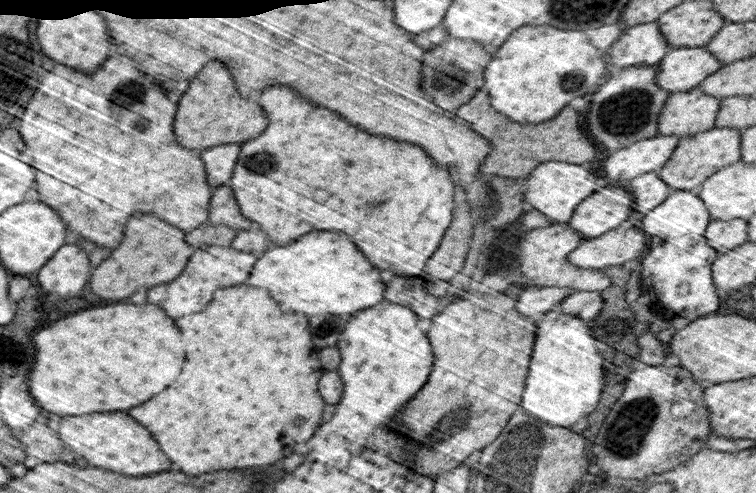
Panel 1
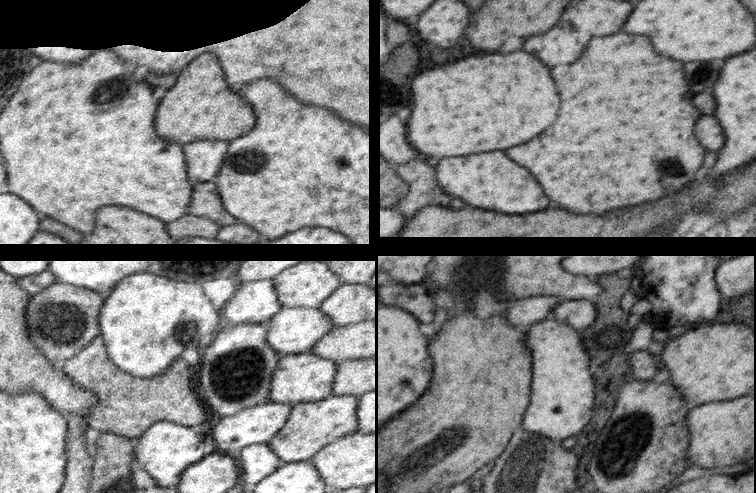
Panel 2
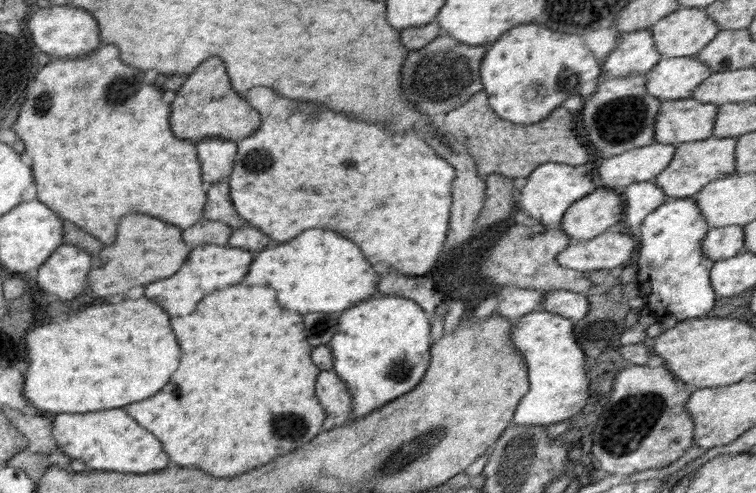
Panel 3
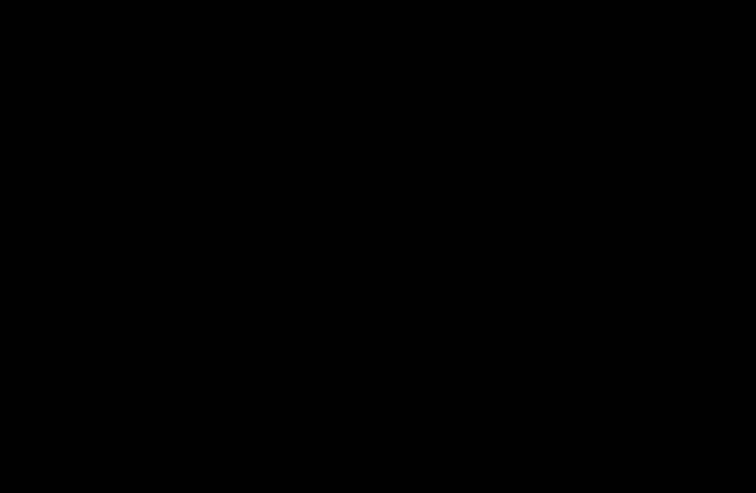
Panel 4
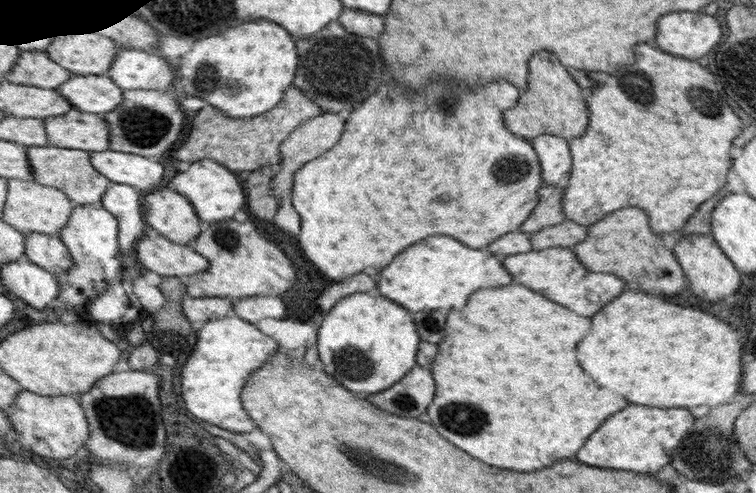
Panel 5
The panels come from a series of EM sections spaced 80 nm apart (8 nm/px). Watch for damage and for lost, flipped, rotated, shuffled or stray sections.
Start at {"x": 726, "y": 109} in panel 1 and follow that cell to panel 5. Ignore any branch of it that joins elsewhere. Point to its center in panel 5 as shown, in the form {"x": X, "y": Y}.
{"x": 26, "y": 131}

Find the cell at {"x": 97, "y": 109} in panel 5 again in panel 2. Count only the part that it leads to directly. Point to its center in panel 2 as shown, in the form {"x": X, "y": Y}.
{"x": 291, "y": 330}

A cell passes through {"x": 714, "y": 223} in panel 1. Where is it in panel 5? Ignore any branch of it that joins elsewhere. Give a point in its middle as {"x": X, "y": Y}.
{"x": 48, "y": 253}

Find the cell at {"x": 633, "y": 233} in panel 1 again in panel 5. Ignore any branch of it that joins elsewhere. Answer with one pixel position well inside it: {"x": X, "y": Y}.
{"x": 164, "y": 258}

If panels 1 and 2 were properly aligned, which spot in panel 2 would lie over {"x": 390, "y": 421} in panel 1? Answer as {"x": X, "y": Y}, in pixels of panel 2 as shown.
{"x": 393, "y": 432}

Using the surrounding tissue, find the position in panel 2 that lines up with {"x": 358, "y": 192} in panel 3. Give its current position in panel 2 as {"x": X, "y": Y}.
{"x": 351, "y": 191}

